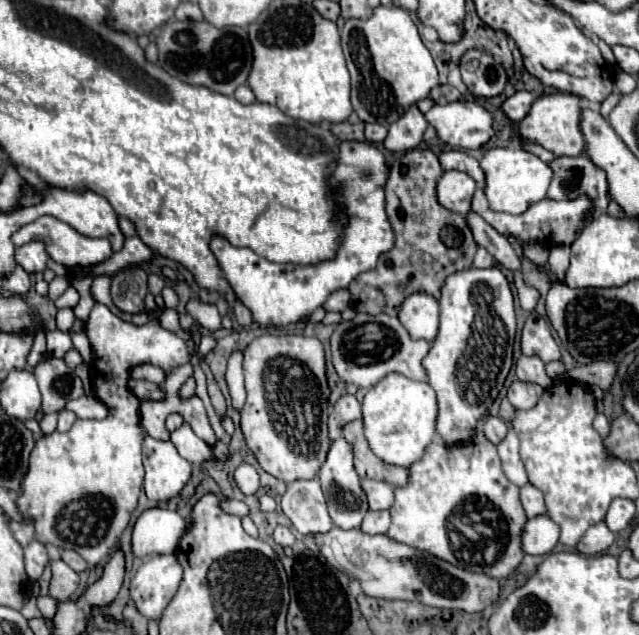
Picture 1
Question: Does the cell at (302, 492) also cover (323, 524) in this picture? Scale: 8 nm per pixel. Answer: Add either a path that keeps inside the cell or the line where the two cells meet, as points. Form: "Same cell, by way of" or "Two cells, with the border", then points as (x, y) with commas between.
Same cell, by way of (315, 508)

